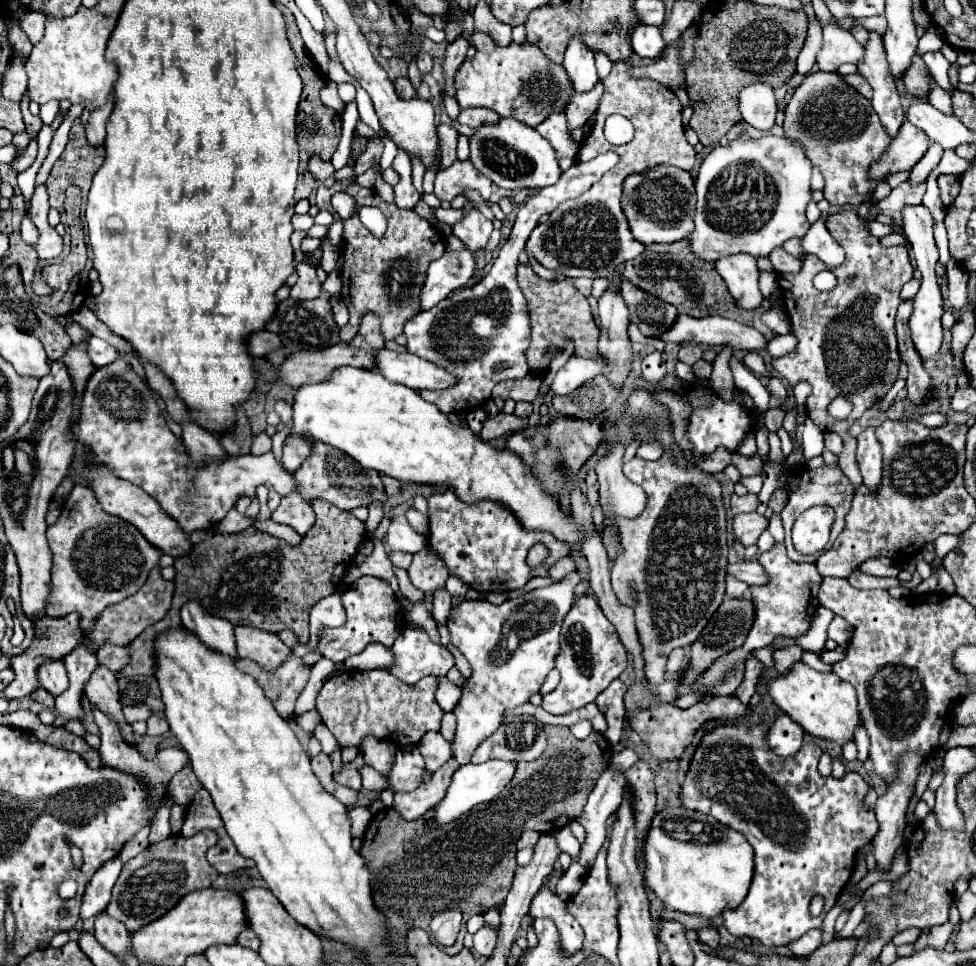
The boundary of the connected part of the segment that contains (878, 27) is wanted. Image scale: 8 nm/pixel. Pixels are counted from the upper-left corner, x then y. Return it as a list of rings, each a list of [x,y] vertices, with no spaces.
[[[877,15],[877,17],[861,17],[861,19],[855,19],[853,25],[861,25],[865,27],[867,31],[875,31],[875,33],[881,33],[887,29],[887,21],[883,15]]]

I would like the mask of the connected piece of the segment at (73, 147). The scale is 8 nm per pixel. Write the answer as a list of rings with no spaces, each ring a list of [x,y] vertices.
[[[75,119],[67,147],[63,155],[55,161],[49,179],[45,183],[49,191],[49,203],[55,209],[63,209],[63,199],[65,199],[65,189],[69,185],[77,187],[91,187],[91,179],[95,171],[101,167],[105,159],[105,149],[103,147],[91,147],[85,139],[85,129]]]

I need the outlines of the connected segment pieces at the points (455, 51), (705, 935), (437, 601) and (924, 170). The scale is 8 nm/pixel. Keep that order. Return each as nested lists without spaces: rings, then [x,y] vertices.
[[[457,35],[453,43],[449,43],[447,47],[447,53],[445,53],[445,79],[447,79],[447,87],[445,87],[445,95],[455,95],[455,89],[453,89],[453,73],[455,69],[459,69],[459,63],[467,57],[467,47],[469,47],[469,41],[463,39],[463,35]]]
[[[715,927],[700,928],[697,933],[699,934],[699,940],[707,943],[707,945],[713,947],[713,949],[719,947],[720,936]]]
[[[443,589],[443,591],[437,591],[433,595],[433,613],[431,617],[439,623],[439,625],[445,625],[447,619],[449,619],[449,613],[451,613],[451,595]]]
[[[933,143],[933,145],[929,147],[929,151],[925,153],[925,157],[913,167],[909,181],[913,181],[913,183],[921,183],[921,181],[925,181],[925,179],[929,177],[929,173],[939,165],[941,155],[943,155],[943,147],[941,147],[939,143]]]

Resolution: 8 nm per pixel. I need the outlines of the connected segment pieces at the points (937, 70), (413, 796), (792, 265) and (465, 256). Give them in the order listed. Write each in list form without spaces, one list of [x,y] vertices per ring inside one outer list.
[[[925,53],[925,63],[927,63],[927,67],[931,67],[931,75],[937,79],[939,87],[943,87],[943,89],[949,91],[949,93],[955,93],[955,91],[957,91],[957,89],[951,85],[949,75],[947,75],[951,63],[949,63],[941,53]]]
[[[449,759],[441,769],[433,773],[433,779],[421,787],[417,787],[411,793],[395,793],[393,809],[405,819],[405,821],[415,821],[421,815],[425,815],[447,791],[447,783],[459,763]]]
[[[777,247],[775,251],[771,251],[769,261],[773,263],[773,269],[777,273],[795,273],[801,267],[801,261],[795,259],[795,257],[791,257],[783,247]]]
[[[445,251],[443,257],[435,259],[427,269],[427,277],[419,295],[421,311],[435,307],[449,293],[465,287],[473,271],[475,259],[471,251]]]

